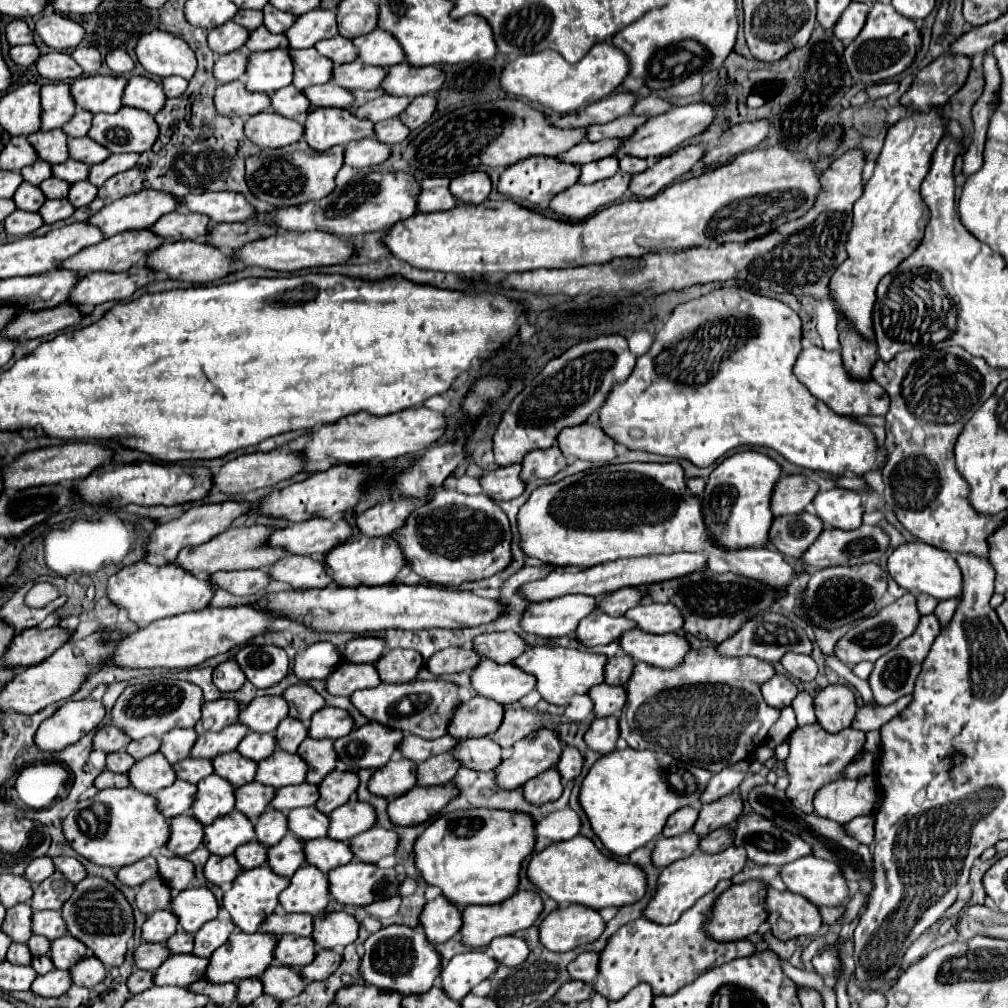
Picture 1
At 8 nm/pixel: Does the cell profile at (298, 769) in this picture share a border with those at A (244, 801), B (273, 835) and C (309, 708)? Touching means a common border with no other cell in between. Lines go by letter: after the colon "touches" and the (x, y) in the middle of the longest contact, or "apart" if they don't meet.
A: touches (265, 784)
B: apart
C: apart

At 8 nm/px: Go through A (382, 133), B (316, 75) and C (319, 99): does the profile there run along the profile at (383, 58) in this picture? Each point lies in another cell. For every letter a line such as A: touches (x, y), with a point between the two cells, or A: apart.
A: apart
B: apart
C: apart

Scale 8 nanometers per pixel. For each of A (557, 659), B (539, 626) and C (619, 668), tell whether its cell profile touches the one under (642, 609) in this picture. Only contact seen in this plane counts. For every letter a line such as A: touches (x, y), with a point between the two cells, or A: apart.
A: apart
B: apart
C: apart

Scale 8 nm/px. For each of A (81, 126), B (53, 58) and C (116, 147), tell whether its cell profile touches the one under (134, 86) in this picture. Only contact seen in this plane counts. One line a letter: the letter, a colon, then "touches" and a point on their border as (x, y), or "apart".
A: apart
B: apart
C: touches (138, 109)

